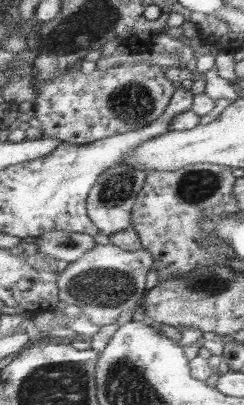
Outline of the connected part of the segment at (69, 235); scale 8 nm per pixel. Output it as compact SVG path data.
M46 230L34 242L42 251L69 264L80 260L88 250L96 246L92 234L67 230Z

